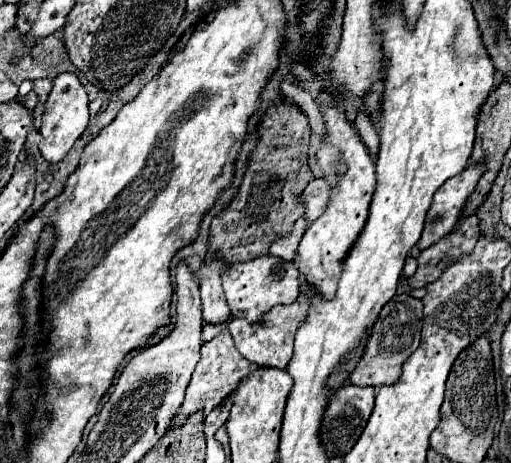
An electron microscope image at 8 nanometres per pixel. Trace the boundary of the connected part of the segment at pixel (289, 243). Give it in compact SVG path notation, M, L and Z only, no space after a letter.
M301 217L301 219L295 223L293 233L291 233L289 237L277 239L277 241L273 243L273 249L271 249L269 253L275 255L275 257L281 257L281 259L285 259L285 261L293 261L293 257L295 257L295 253L297 253L297 247L299 247L299 241L301 241L301 237L303 237L303 233L305 233L307 227L309 227L307 219Z

